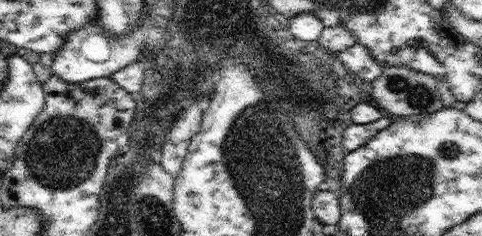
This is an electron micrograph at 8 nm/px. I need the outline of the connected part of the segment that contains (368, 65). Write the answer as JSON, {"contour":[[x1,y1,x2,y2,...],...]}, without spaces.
{"contour":[[360,43,338,52,337,56,350,72,357,74,363,81,372,82,384,69,372,53]]}

